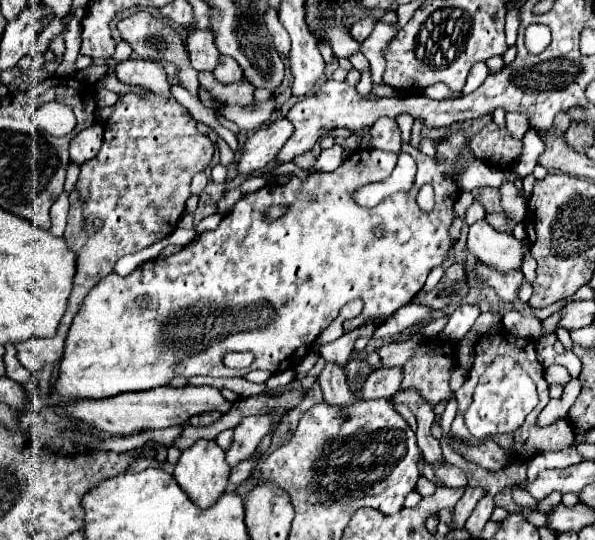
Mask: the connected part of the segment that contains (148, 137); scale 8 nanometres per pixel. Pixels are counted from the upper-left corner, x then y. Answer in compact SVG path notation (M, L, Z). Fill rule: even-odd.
M126 94L118 100L116 110L106 122L100 152L92 160L82 164L76 188L70 192L70 214L64 238L68 248L78 252L78 272L74 276L74 290L68 300L68 310L60 320L54 338L32 338L16 344L18 358L28 370L40 372L44 366L60 362L68 328L80 310L82 300L104 276L114 272L114 264L118 262L118 258L144 250L176 230L176 224L184 214L184 204L190 196L192 176L204 172L214 156L214 143L208 136L200 134L194 124L196 120L190 116L190 112L174 98L164 98L158 94L148 94L146 98L140 98L134 94Z

